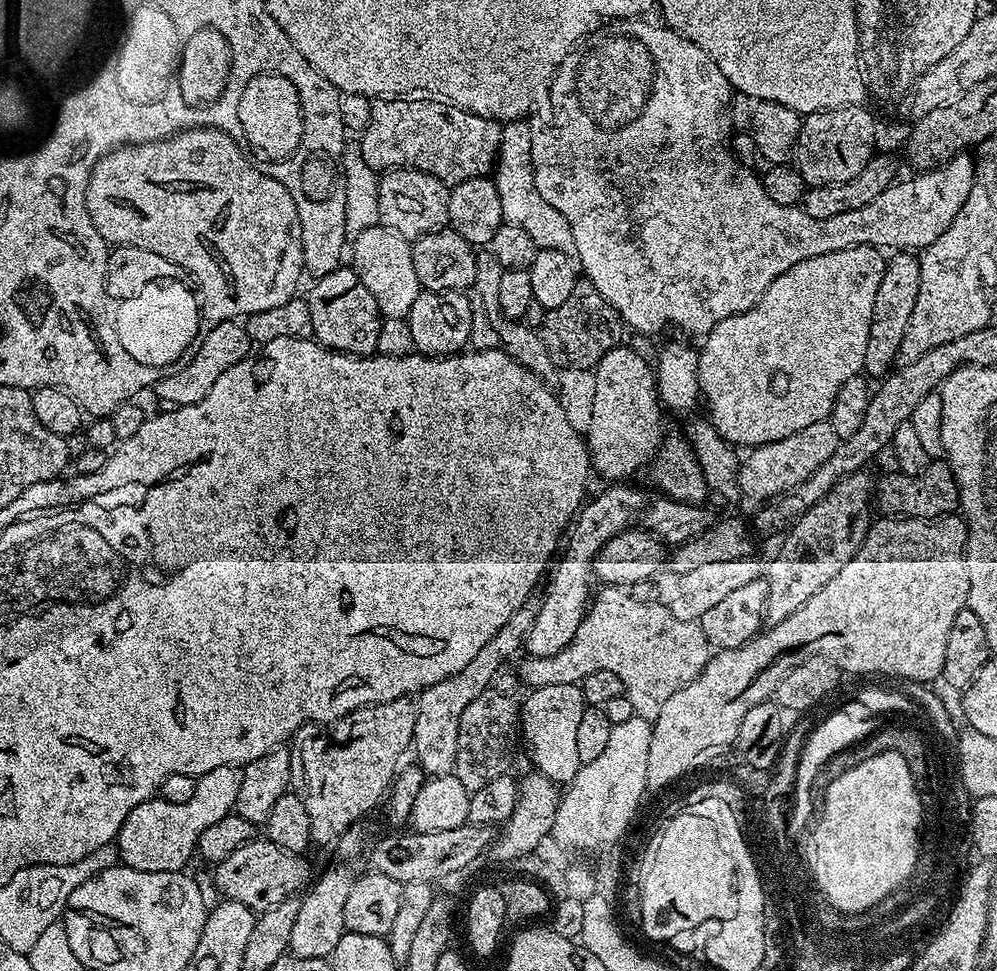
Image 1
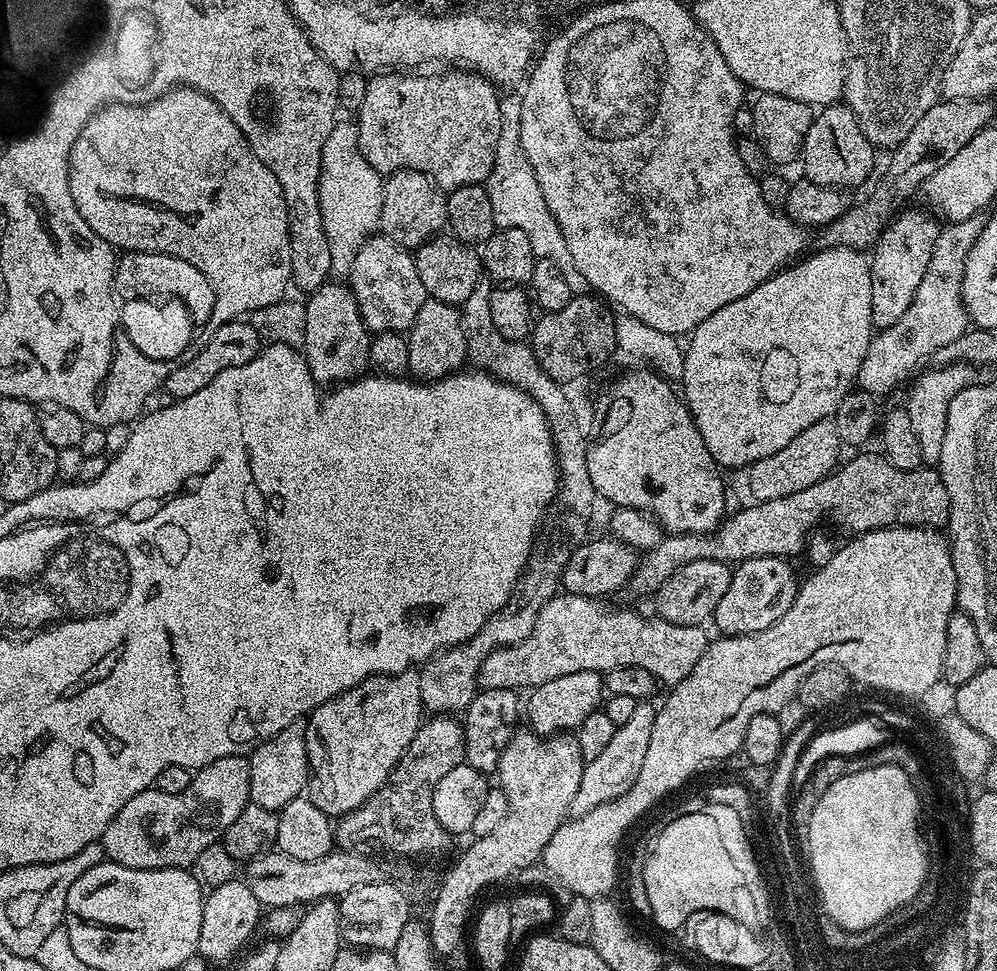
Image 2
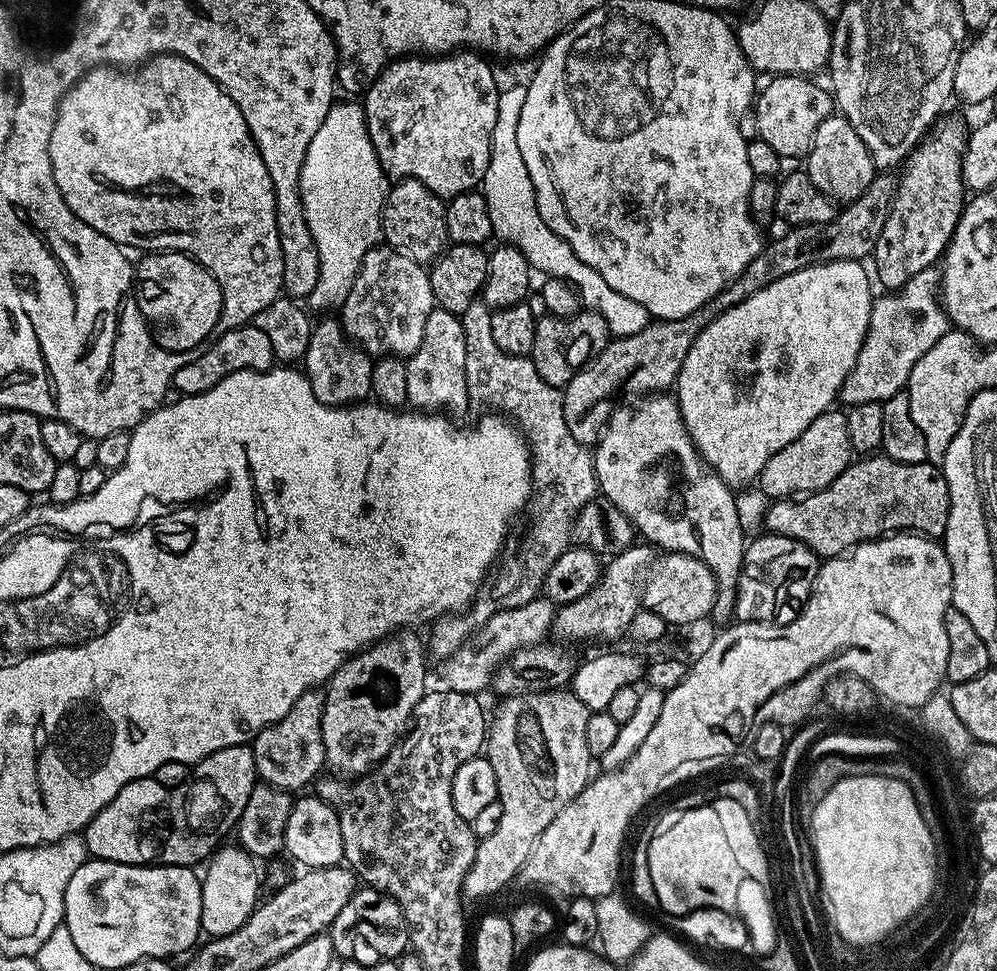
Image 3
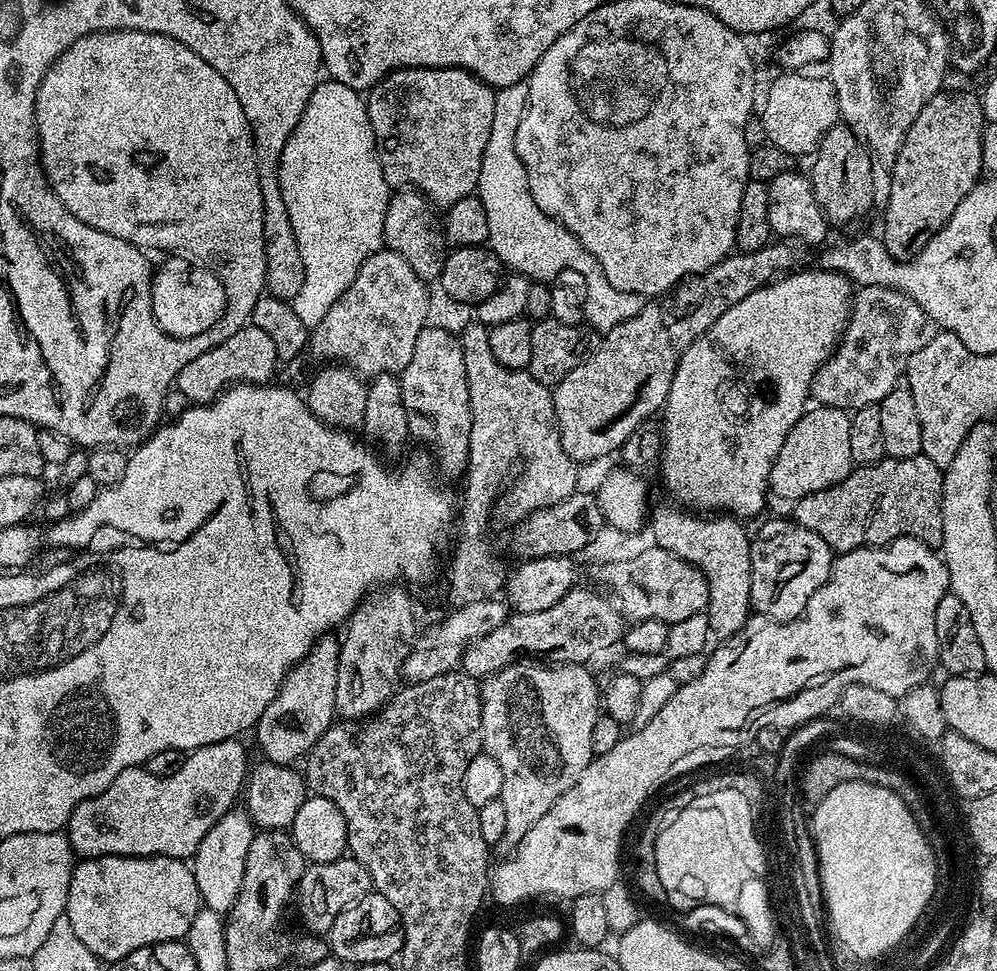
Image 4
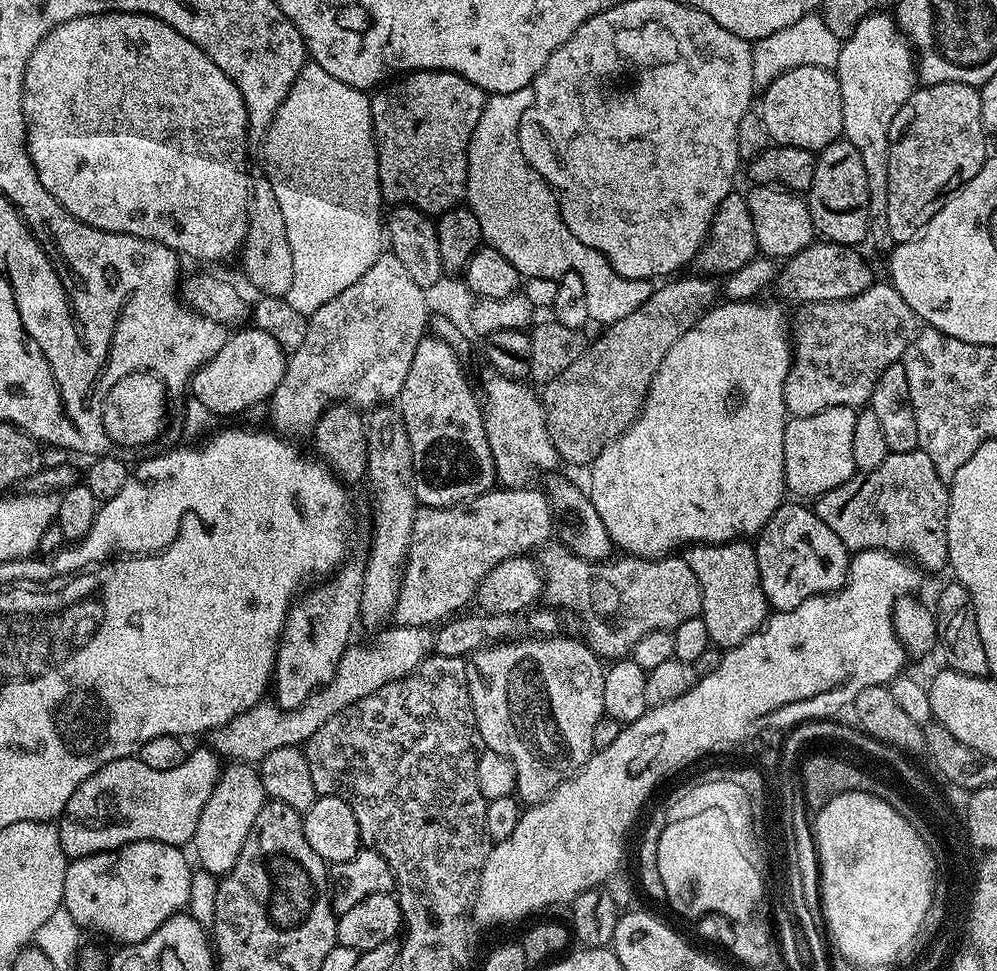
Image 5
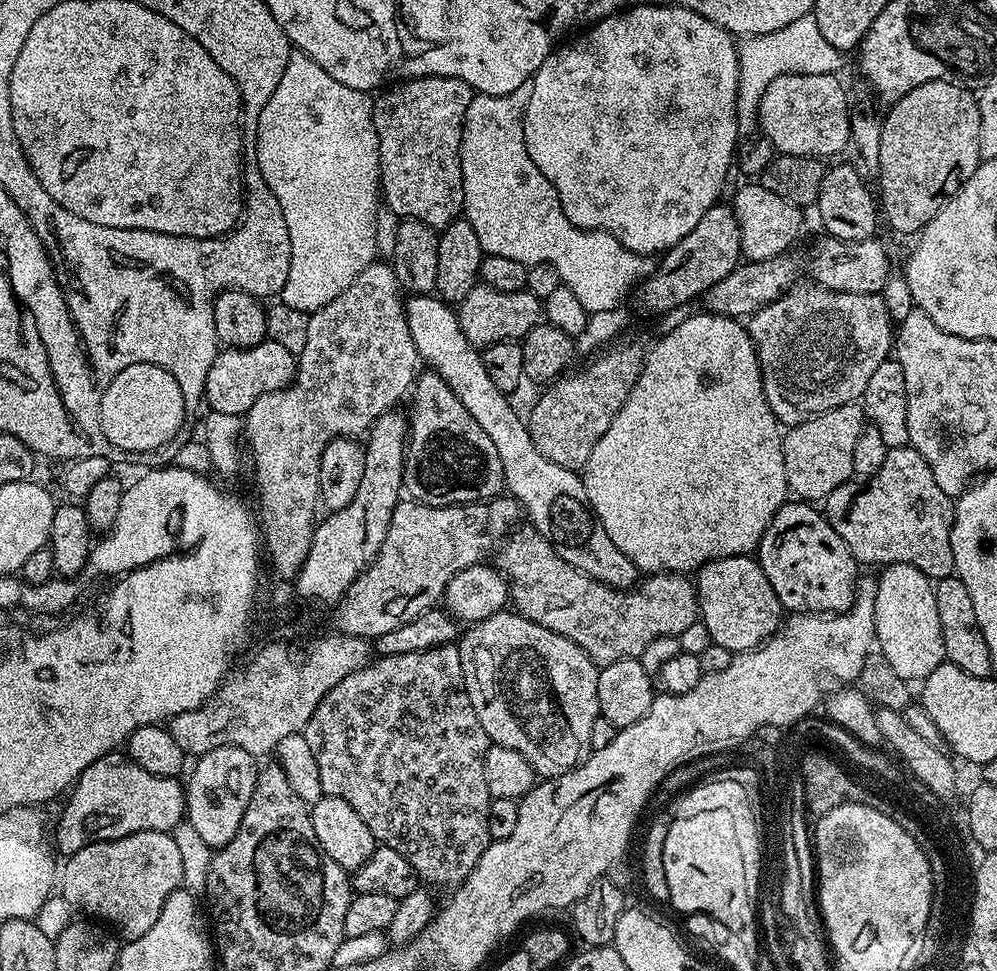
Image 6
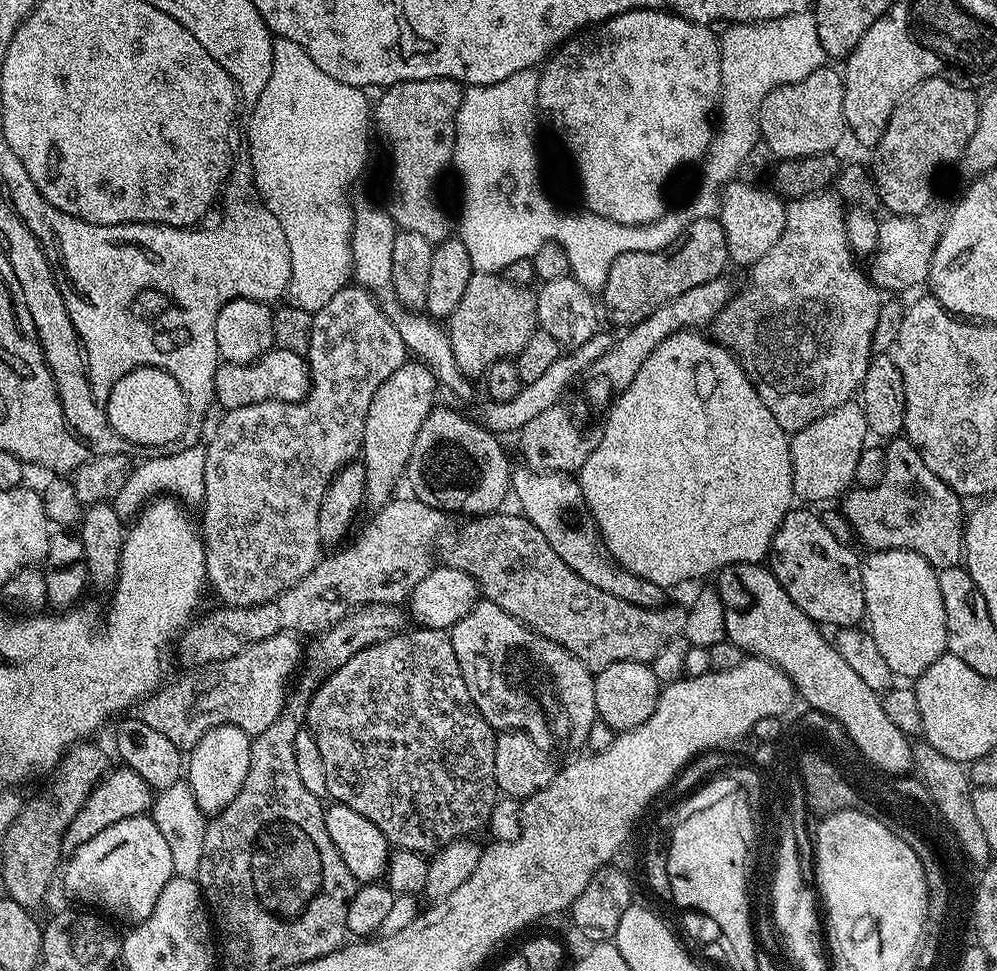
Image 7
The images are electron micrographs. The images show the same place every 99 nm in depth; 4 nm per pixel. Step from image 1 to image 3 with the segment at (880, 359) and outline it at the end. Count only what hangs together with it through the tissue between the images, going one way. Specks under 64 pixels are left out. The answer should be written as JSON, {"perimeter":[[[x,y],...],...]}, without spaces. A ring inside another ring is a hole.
{"perimeter":[[[945,115],[908,156],[896,181],[896,193],[876,243],[874,276],[881,289],[899,290],[910,278],[933,267],[943,257],[966,203],[962,162],[968,145],[969,125]]]}

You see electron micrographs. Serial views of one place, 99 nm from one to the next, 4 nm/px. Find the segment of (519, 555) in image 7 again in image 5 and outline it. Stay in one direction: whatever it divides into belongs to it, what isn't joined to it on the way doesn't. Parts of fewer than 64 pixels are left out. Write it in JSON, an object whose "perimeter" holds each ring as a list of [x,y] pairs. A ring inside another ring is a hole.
{"perimeter":[[[559,542],[549,543],[538,552],[543,603],[553,610],[565,608],[573,612],[580,619],[584,643],[608,662],[627,657],[639,639],[646,638],[646,634],[654,634],[654,630],[672,632],[683,624],[693,623],[702,610],[702,590],[698,586],[698,578],[694,578],[694,570],[686,566],[683,555],[649,558],[624,554],[619,558],[621,560],[583,560]]]}

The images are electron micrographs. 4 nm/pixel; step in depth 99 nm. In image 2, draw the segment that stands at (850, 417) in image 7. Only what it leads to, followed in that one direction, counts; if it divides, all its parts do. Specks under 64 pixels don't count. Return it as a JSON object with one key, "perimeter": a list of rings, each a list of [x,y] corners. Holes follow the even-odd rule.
{"perimeter":[[[831,419],[819,420],[806,426],[806,430],[802,430],[802,434],[794,438],[794,442],[782,446],[778,454],[770,454],[750,465],[746,475],[751,499],[759,502],[770,498],[786,498],[786,494],[798,494],[798,490],[814,486],[814,482],[826,478],[841,463],[840,451],[842,445],[838,438],[838,430]]]}

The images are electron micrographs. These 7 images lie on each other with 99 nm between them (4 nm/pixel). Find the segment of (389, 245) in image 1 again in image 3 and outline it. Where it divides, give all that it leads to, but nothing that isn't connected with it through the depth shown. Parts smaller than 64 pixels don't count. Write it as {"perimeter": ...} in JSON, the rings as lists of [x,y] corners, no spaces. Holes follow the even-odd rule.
{"perimeter":[[[377,246],[369,250],[366,258],[362,258],[360,273],[354,278],[354,286],[350,286],[350,294],[346,294],[338,309],[338,319],[349,340],[373,358],[414,355],[418,346],[422,346],[422,334],[426,334],[426,318],[430,318],[433,308],[437,307],[428,273],[425,265],[406,258],[406,254],[398,254],[393,248]]]}

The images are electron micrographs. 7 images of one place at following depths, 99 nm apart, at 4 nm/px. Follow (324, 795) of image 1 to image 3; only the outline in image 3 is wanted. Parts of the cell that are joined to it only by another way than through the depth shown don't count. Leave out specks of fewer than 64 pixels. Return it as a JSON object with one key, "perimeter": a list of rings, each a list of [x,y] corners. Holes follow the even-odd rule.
{"perimeter":[[[401,630],[349,656],[328,679],[323,689],[322,743],[329,769],[348,778],[371,772],[409,727],[418,702],[426,695],[426,644],[412,632]]]}

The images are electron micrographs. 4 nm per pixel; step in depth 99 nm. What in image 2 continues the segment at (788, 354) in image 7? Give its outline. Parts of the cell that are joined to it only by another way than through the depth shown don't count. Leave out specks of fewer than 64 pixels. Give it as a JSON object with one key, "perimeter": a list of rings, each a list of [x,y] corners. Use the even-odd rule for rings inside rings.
{"perimeter":[[[971,216],[968,220],[941,227],[930,266],[926,266],[922,286],[918,286],[918,294],[914,302],[910,302],[910,310],[906,310],[906,314],[902,314],[894,326],[881,328],[873,335],[866,358],[862,358],[862,366],[856,375],[859,391],[869,392],[877,398],[890,395],[903,380],[911,381],[922,366],[929,363],[927,360],[931,361],[936,352],[942,350],[942,346],[950,346],[950,342],[962,338],[969,331],[968,311],[964,308],[962,298],[962,278],[966,258],[981,227],[980,216]]]}

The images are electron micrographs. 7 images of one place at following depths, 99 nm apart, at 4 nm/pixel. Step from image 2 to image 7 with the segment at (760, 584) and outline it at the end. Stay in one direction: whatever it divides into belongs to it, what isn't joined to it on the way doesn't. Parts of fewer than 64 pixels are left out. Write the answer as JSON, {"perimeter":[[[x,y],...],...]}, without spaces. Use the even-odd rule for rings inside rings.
{"perimeter":[[[804,506],[793,507],[792,511],[786,514],[786,518],[782,518],[782,522],[778,526],[778,530],[772,539],[772,549],[767,554],[767,567],[772,569],[774,578],[778,578],[778,582],[782,586],[782,590],[786,590],[786,594],[790,594],[790,602],[794,602],[794,606],[798,606],[798,610],[802,610],[821,626],[833,624],[833,629],[857,627],[865,619],[864,611],[866,610],[866,598],[864,597],[864,587],[862,586],[862,563],[861,557],[856,557],[856,552],[849,545],[836,537],[826,525],[823,519],[818,515],[815,516],[812,511]]]}

